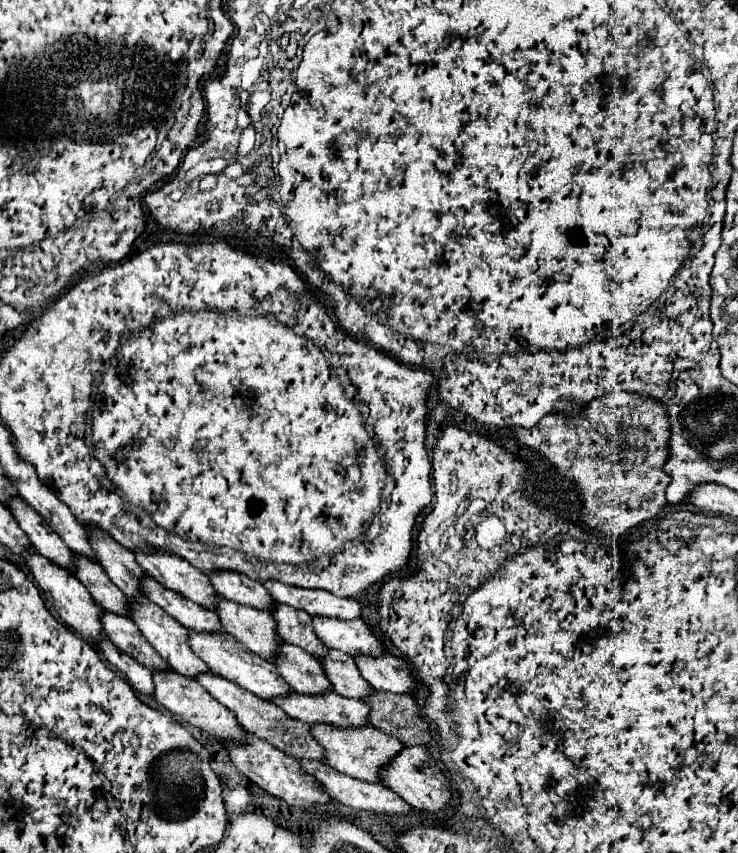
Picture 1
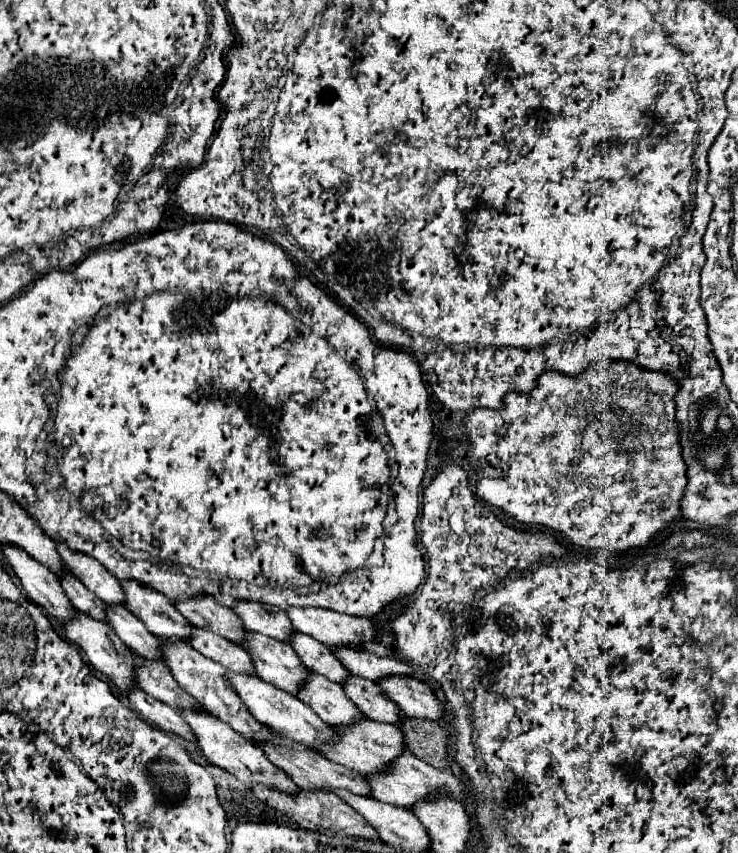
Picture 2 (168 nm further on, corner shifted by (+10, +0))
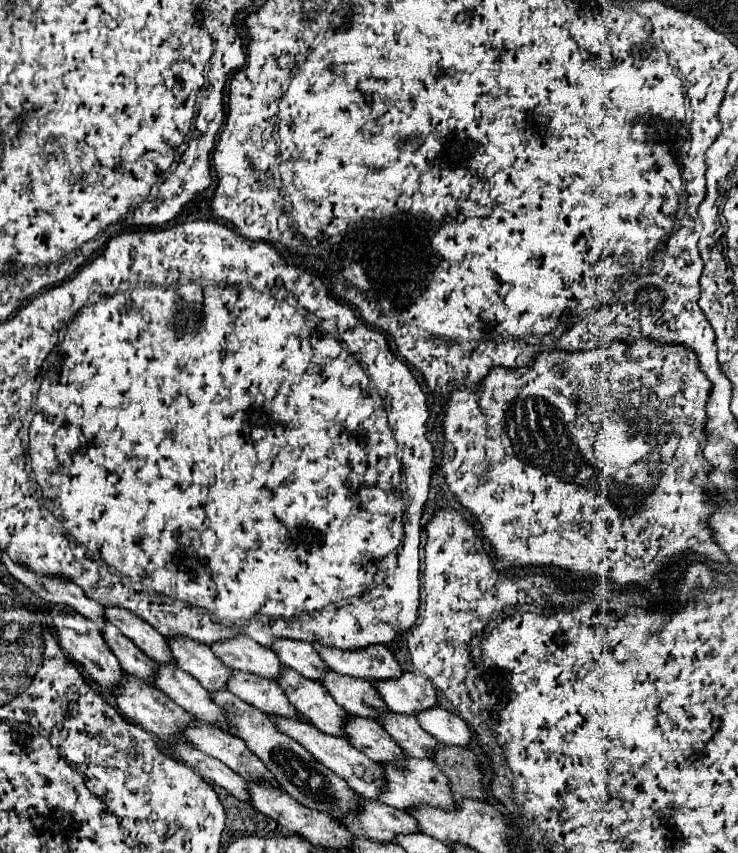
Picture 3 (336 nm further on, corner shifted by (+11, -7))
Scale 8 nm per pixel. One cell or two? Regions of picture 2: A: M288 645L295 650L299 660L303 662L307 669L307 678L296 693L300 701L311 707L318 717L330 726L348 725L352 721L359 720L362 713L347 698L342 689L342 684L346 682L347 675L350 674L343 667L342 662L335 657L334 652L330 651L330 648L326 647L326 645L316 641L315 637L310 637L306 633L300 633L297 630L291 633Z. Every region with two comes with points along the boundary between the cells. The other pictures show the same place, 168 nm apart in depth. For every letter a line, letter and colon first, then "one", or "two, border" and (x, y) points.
A: two, border (307, 670), (320, 672), (329, 680), (341, 684)

